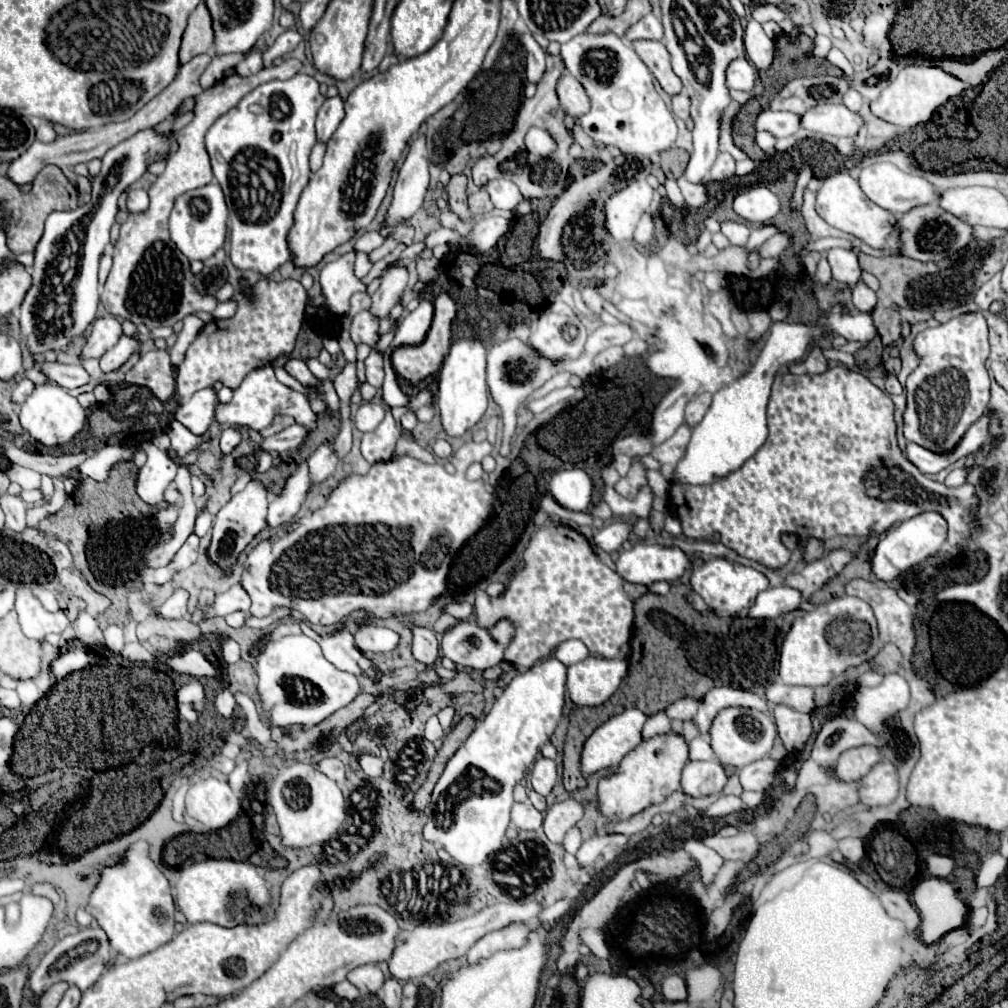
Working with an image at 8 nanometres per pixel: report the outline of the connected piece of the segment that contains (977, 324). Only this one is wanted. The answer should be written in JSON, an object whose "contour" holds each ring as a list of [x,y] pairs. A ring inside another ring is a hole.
{"contour":[[[963,313],[949,323],[919,333],[915,349],[919,349],[921,363],[905,385],[907,411],[903,433],[907,441],[919,443],[931,451],[953,449],[967,427],[977,421],[989,405],[991,379],[985,369],[989,357],[987,321],[983,313]]]}

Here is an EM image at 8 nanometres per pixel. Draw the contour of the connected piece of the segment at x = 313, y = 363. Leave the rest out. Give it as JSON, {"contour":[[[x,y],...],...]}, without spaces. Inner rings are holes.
{"contour":[[[309,359],[307,361],[307,365],[309,365],[309,369],[311,369],[311,373],[317,377],[317,379],[321,379],[321,381],[327,381],[327,379],[333,379],[341,369],[339,367],[328,368],[319,362],[318,359]]]}

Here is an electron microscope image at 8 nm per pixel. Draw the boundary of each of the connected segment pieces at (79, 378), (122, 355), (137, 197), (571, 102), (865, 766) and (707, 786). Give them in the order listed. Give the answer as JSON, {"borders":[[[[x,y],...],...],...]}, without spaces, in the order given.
{"borders":[[[[35,363],[35,367],[45,373],[53,383],[65,389],[77,389],[91,381],[89,373],[81,365],[59,365],[59,363]]],[[[121,337],[121,341],[111,347],[103,357],[101,357],[101,371],[103,373],[111,373],[115,369],[119,369],[135,351],[139,351],[139,341],[131,339],[131,337]]],[[[131,189],[127,193],[127,209],[129,211],[145,211],[149,207],[149,197],[145,189]]],[[[565,73],[559,79],[557,95],[559,95],[559,101],[561,101],[563,109],[573,117],[585,115],[591,109],[591,99],[587,99],[587,93],[583,91],[583,85],[571,73]]],[[[857,747],[845,751],[837,765],[833,767],[833,777],[843,783],[859,781],[867,771],[879,761],[879,753],[875,747]]],[[[689,761],[683,769],[681,785],[687,795],[717,795],[727,785],[727,771],[719,761]]]]}

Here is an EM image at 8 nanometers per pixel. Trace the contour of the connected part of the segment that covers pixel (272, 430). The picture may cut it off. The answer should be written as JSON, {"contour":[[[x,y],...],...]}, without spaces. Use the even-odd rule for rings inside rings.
{"contour":[[[277,417],[277,419],[273,421],[273,425],[271,425],[271,427],[267,427],[265,431],[261,431],[261,435],[263,435],[263,437],[275,435],[275,433],[279,433],[279,431],[287,429],[291,423],[293,423],[293,419],[291,419],[291,417]]]}

